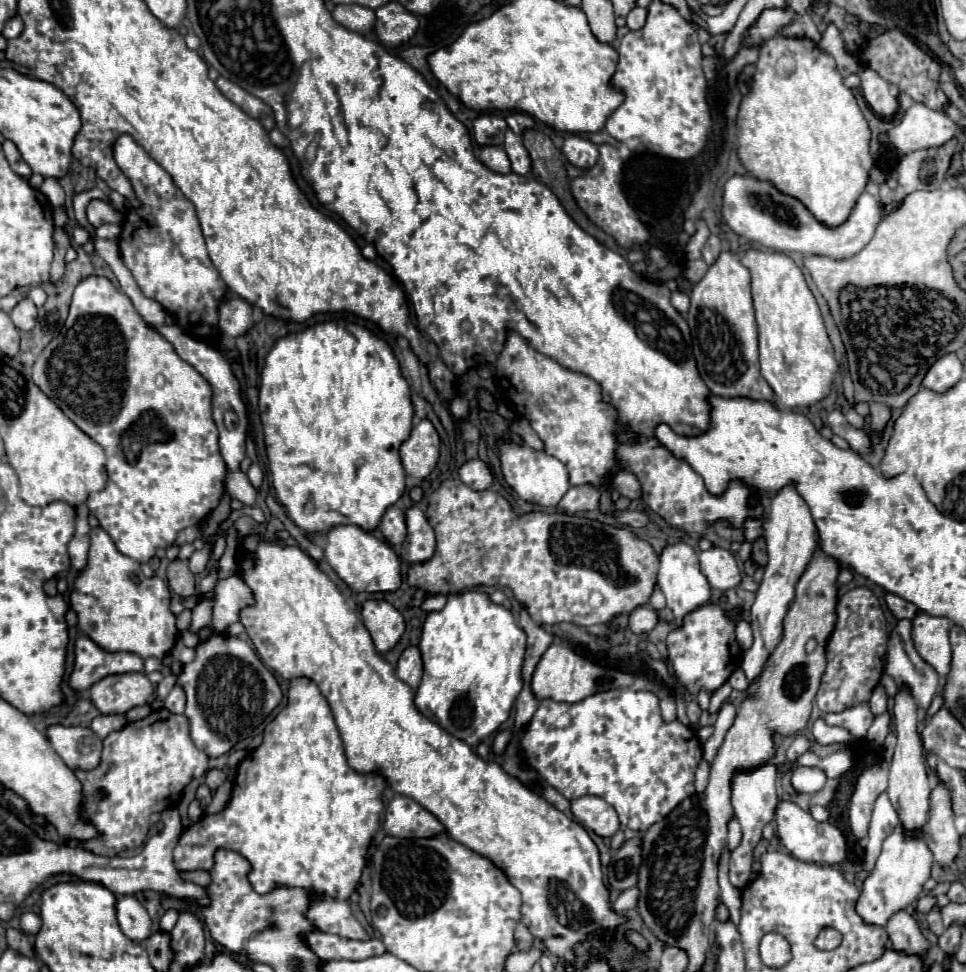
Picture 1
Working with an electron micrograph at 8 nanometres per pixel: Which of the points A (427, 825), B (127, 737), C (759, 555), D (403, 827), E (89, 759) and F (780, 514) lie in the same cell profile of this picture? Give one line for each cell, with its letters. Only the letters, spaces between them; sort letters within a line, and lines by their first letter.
A D
B
C
E
F

